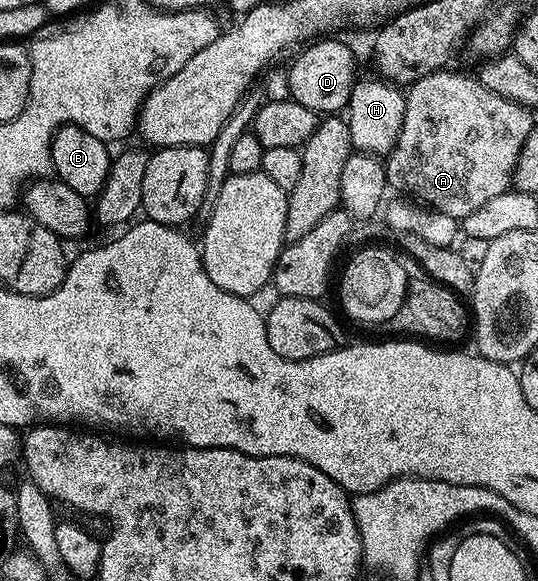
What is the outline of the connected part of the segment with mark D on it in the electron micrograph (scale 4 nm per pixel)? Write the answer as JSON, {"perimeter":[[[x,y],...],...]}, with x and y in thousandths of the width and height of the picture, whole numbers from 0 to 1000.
{"perimeter":[[[612,64],[576,72],[569,88],[554,86],[552,103],[533,115],[537,169],[546,170],[556,181],[571,181],[571,188],[589,193],[597,201],[612,201],[647,186],[656,146],[667,129],[654,84],[626,67],[604,65]]]}

